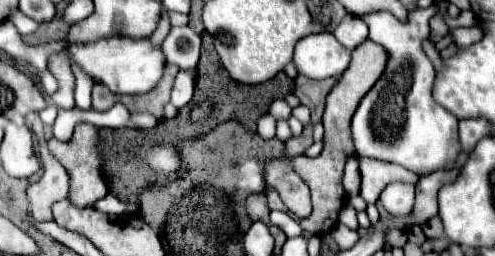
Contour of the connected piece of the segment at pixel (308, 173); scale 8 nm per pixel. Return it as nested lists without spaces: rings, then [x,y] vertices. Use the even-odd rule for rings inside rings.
[[[366,40],[356,50],[352,50],[352,62],[350,62],[350,66],[346,68],[346,72],[340,76],[338,84],[330,90],[330,94],[326,98],[326,110],[324,110],[324,120],[322,120],[324,130],[326,130],[324,132],[326,144],[324,144],[322,154],[316,156],[316,158],[308,158],[308,156],[294,156],[294,158],[290,158],[292,168],[308,184],[308,188],[312,192],[312,204],[314,204],[312,214],[308,218],[294,216],[292,212],[288,212],[288,208],[284,206],[284,202],[280,200],[280,196],[278,196],[278,192],[274,188],[266,190],[266,198],[268,198],[270,210],[282,210],[282,212],[290,214],[310,234],[334,228],[334,224],[338,222],[338,212],[344,206],[344,194],[346,194],[344,188],[342,188],[344,164],[346,164],[346,158],[350,156],[350,152],[354,152],[354,144],[350,142],[350,118],[354,116],[354,110],[358,108],[358,104],[364,98],[364,94],[382,76],[382,72],[386,68],[386,60],[388,60],[386,48],[380,46],[380,44],[376,44],[376,42],[372,42],[372,40]]]

